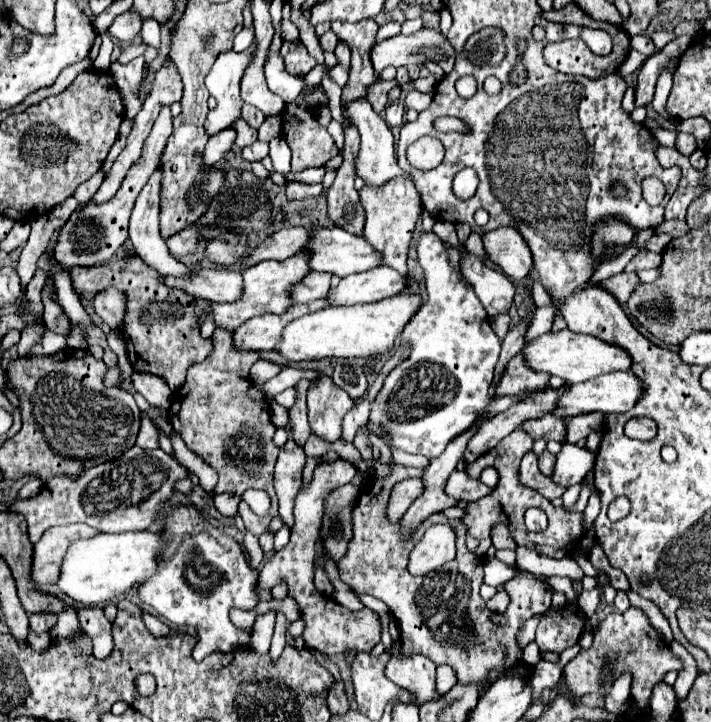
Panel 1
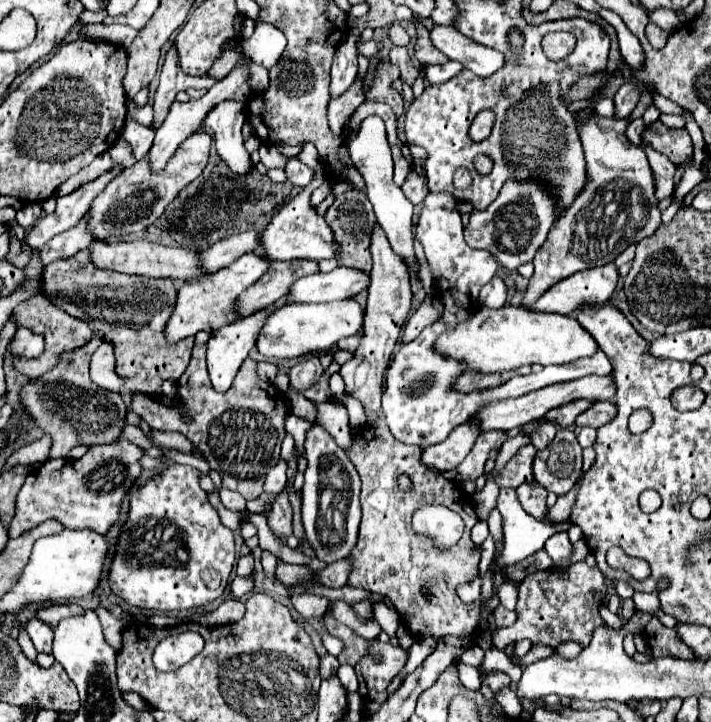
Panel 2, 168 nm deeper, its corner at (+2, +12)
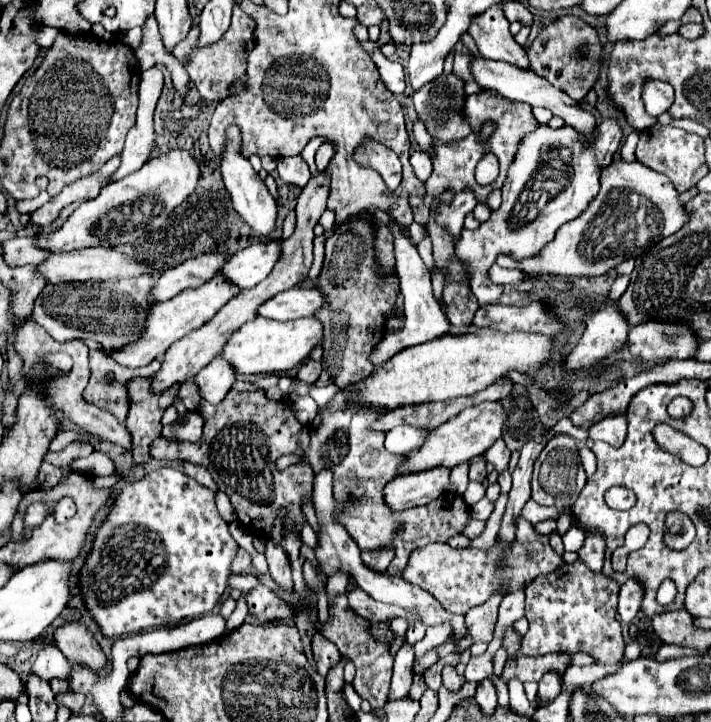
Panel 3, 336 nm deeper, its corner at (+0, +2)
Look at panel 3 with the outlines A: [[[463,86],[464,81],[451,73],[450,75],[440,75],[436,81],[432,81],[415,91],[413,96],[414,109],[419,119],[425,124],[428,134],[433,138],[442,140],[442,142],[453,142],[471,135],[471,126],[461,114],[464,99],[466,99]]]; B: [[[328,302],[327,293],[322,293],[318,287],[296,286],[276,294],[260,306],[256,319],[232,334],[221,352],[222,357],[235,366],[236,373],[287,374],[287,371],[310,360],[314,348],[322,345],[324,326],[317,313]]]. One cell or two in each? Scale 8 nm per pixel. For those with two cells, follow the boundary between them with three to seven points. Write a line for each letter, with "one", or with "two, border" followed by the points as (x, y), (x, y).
A: one
B: two, border (316, 315), (286, 320), (273, 319), (262, 315), (257, 317)

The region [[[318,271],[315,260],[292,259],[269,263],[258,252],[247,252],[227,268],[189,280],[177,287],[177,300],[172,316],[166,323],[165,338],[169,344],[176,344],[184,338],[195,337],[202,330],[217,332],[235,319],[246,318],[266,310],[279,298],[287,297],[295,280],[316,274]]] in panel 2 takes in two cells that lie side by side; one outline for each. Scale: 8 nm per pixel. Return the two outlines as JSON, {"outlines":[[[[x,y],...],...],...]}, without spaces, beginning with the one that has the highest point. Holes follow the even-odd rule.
{"outlines":[[[[247,252],[227,268],[179,285],[174,311],[166,323],[166,340],[169,341],[169,344],[176,344],[177,341],[184,338],[195,337],[202,330],[209,333],[217,332],[218,329],[234,322],[237,319],[235,303],[238,295],[247,291],[251,284],[266,273],[268,267],[270,267],[269,261],[258,252]]],[[[292,259],[274,261],[247,291],[241,292],[235,303],[237,319],[252,316],[256,312],[266,310],[279,298],[287,297],[290,286],[295,280],[316,274],[319,271],[317,261],[310,259]]]]}

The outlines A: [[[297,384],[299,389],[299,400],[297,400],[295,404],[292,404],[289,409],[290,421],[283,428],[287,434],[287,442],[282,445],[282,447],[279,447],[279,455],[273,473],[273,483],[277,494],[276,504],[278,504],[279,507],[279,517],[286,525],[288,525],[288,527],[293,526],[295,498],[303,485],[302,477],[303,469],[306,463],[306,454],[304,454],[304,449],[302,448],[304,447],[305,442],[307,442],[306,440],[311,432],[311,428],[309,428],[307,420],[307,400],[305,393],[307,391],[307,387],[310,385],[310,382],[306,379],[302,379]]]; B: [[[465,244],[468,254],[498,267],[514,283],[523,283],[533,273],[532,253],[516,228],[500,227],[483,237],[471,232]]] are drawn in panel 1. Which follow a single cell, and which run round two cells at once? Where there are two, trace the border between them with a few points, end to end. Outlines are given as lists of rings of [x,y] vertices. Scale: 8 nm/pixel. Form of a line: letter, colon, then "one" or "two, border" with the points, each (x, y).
A: two, border (289, 421), (293, 437), (303, 446)
B: two, border (481, 237), (480, 240), (489, 255), (489, 261)

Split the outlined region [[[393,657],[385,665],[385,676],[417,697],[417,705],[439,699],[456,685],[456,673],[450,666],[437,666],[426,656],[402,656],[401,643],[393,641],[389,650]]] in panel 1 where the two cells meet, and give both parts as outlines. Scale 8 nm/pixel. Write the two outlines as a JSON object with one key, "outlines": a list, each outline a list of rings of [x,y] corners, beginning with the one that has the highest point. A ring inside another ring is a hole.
{"outlines":[[[[393,641],[389,650],[393,657],[385,665],[385,676],[417,697],[417,705],[439,699],[435,691],[437,665],[426,656],[402,656],[401,643]]],[[[437,666],[435,691],[439,695],[446,694],[457,683],[456,673],[450,666]]]]}

